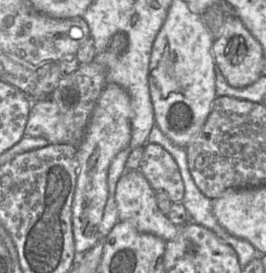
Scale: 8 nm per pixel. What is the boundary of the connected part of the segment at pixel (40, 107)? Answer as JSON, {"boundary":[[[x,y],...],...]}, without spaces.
{"boundary":[[[50,98],[33,101],[24,134],[45,138],[49,144],[65,143],[66,129],[57,104]]]}

